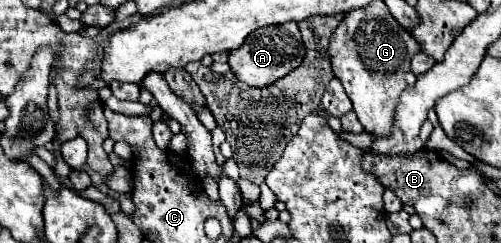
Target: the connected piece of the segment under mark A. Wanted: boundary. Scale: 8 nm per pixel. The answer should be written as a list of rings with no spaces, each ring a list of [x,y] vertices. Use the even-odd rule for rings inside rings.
[[[288,21],[282,25],[270,25],[270,27],[260,27],[258,31],[252,31],[246,37],[246,43],[242,47],[238,47],[236,51],[230,51],[228,63],[240,81],[248,83],[250,87],[268,87],[278,79],[286,77],[292,69],[296,69],[302,63],[304,53],[306,51],[304,51],[298,25],[294,21]]]

